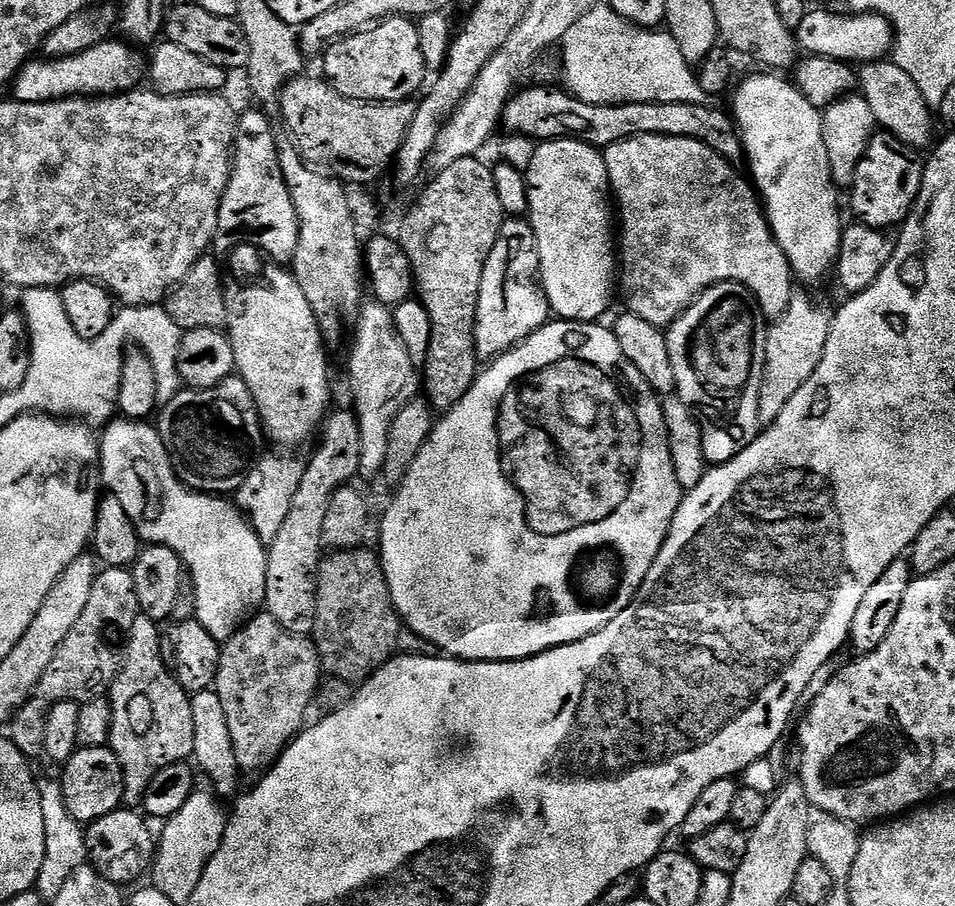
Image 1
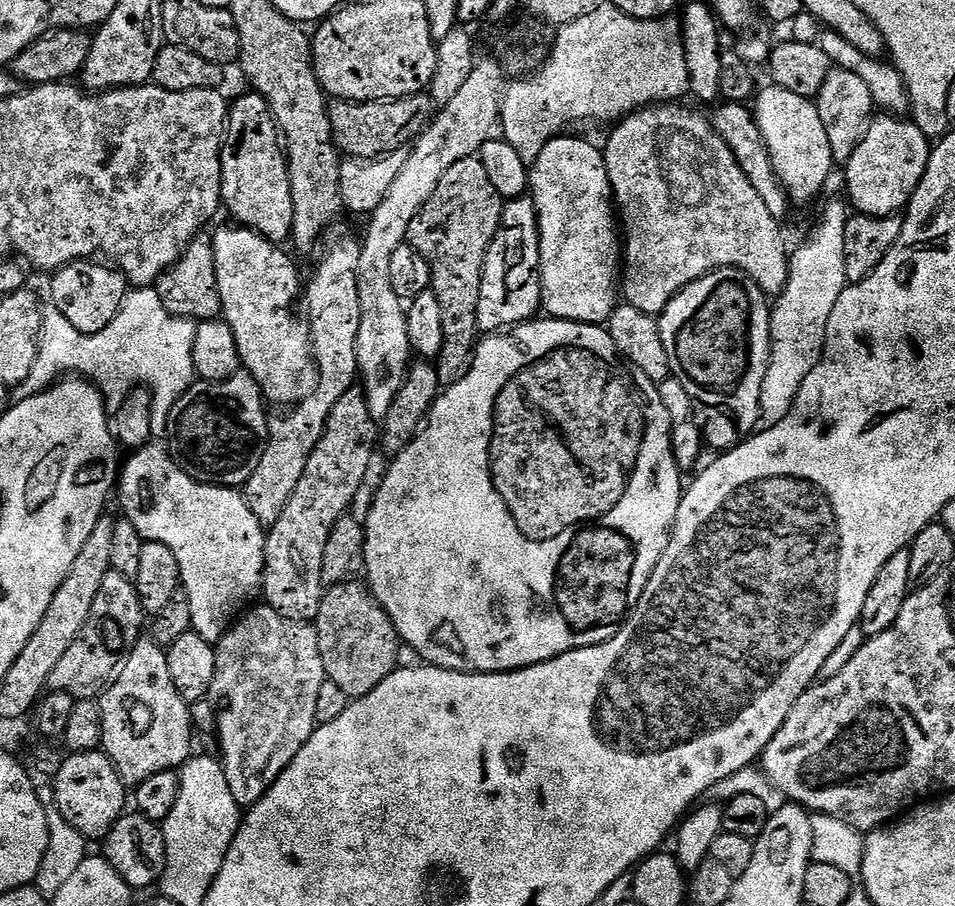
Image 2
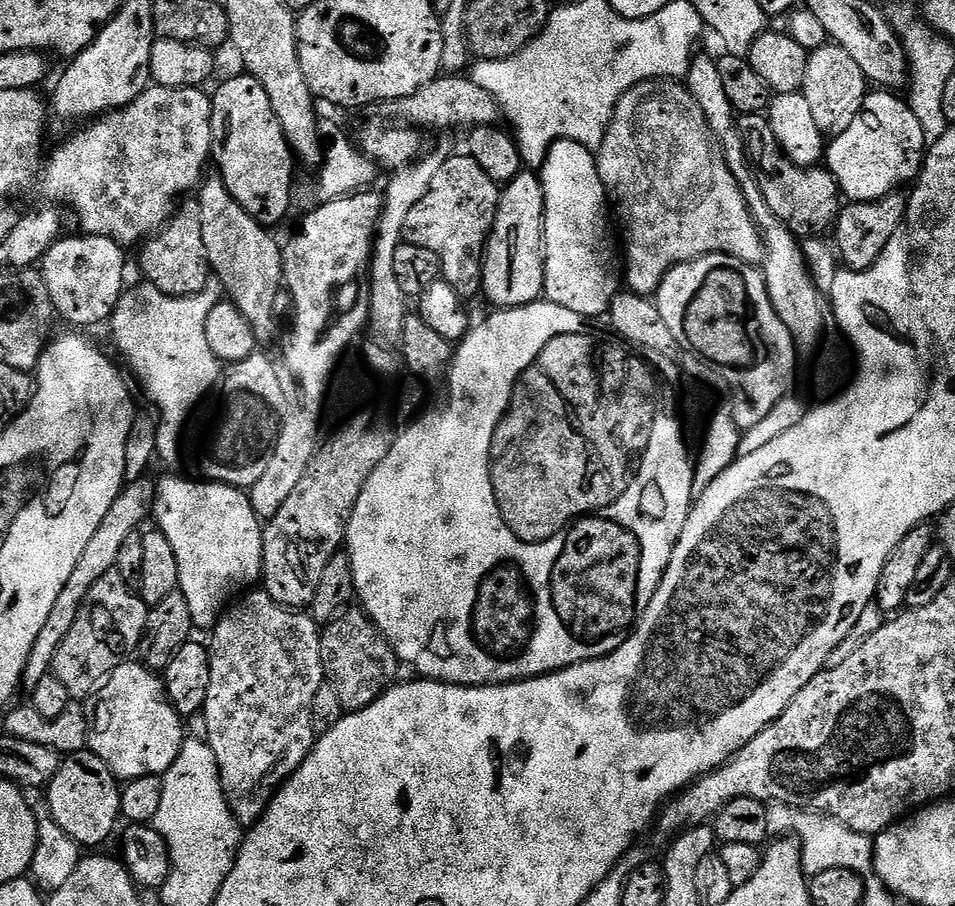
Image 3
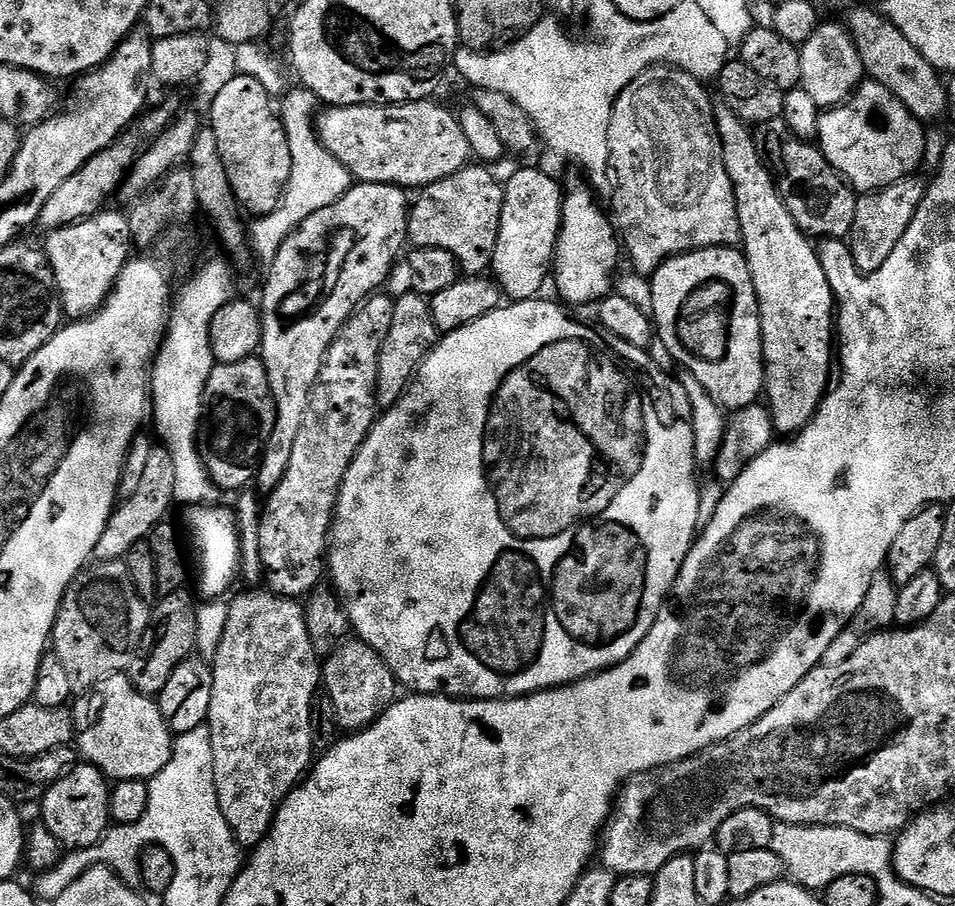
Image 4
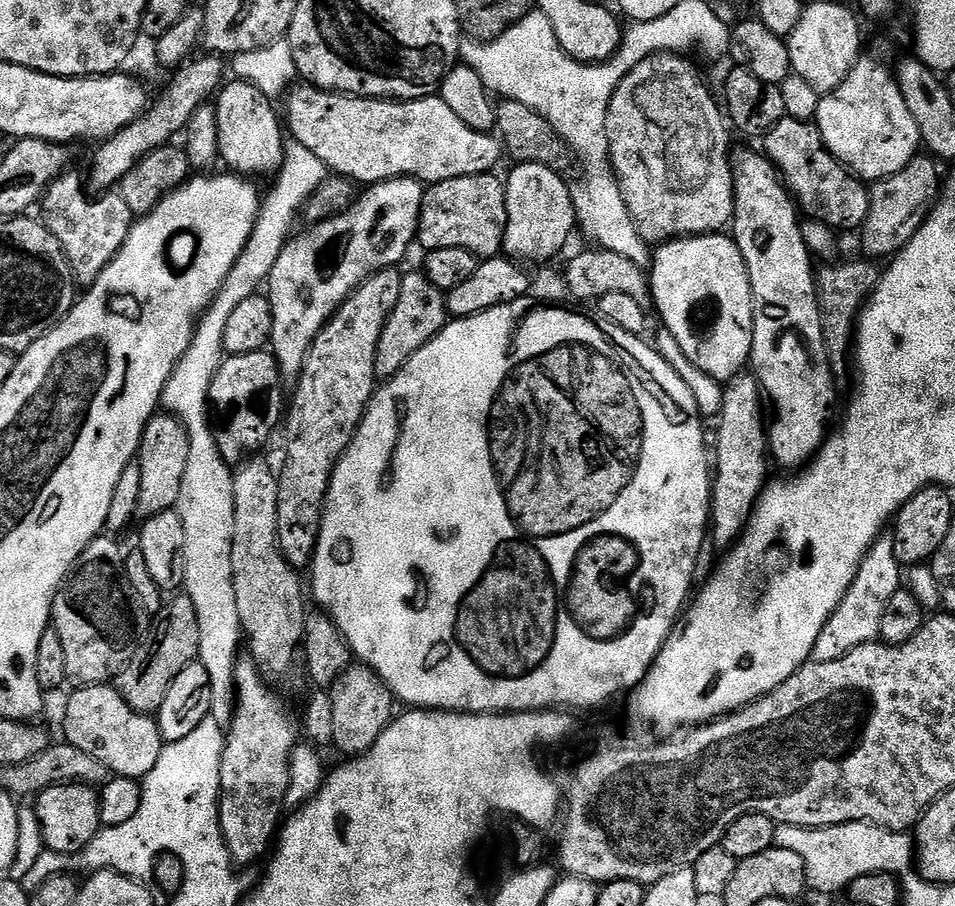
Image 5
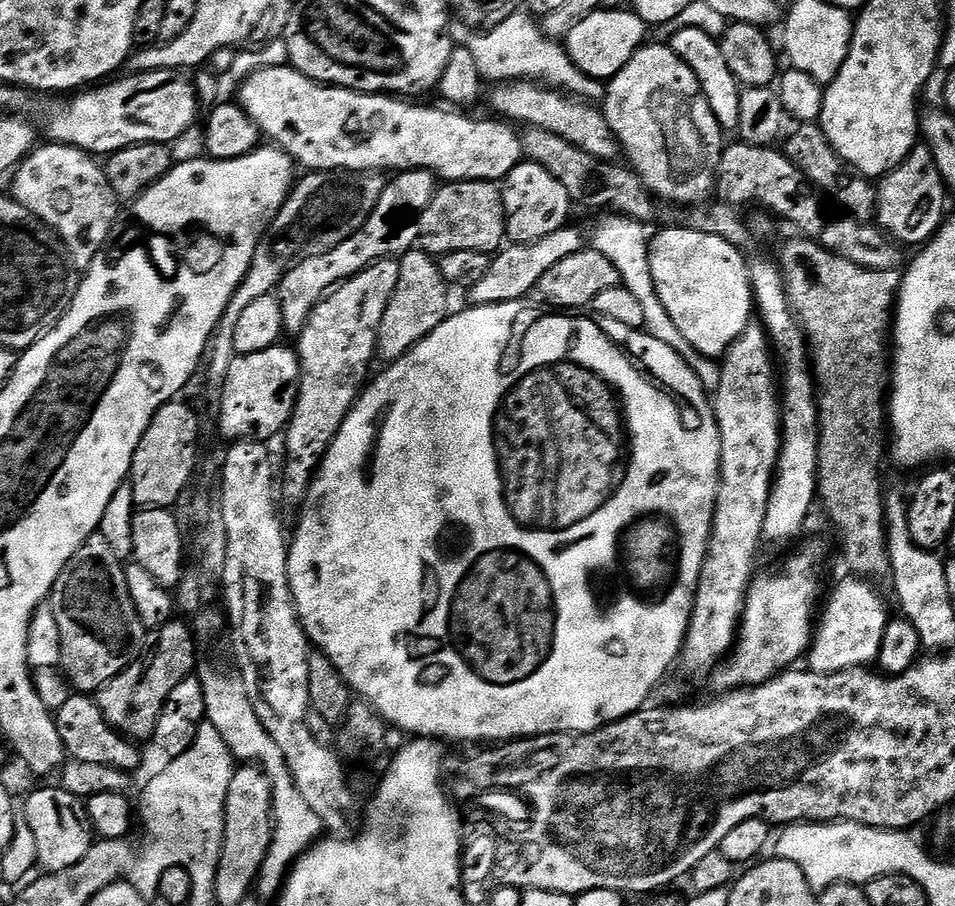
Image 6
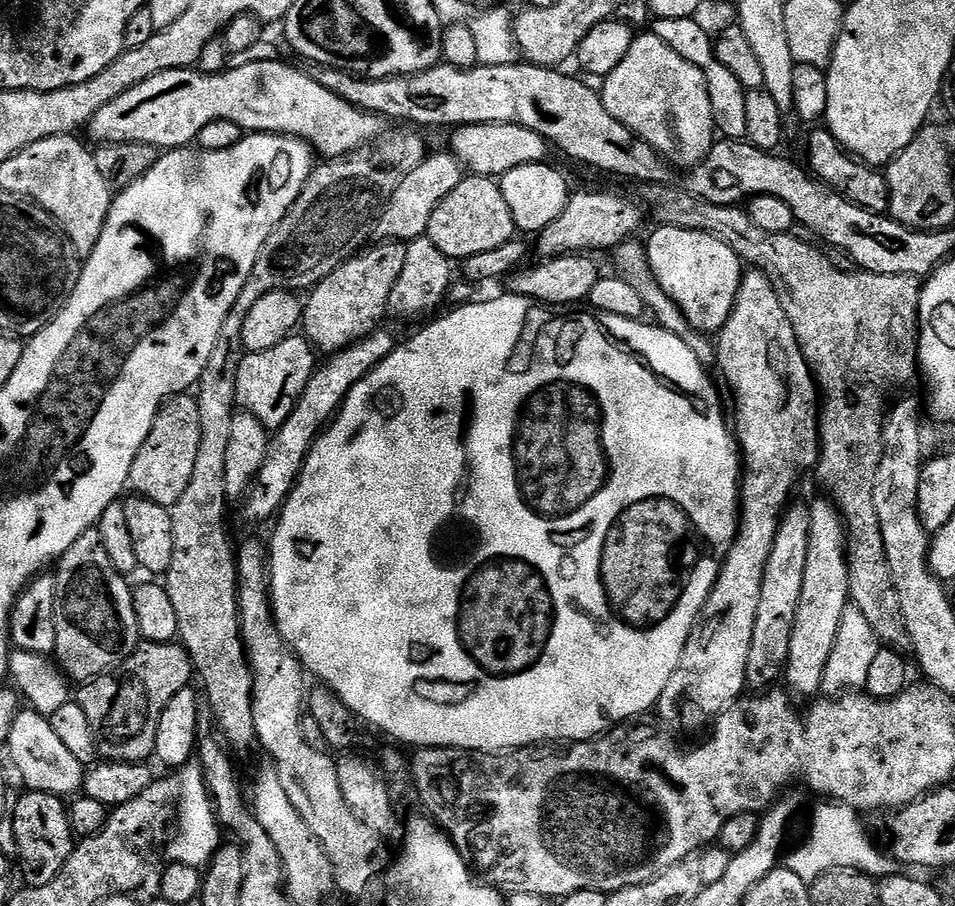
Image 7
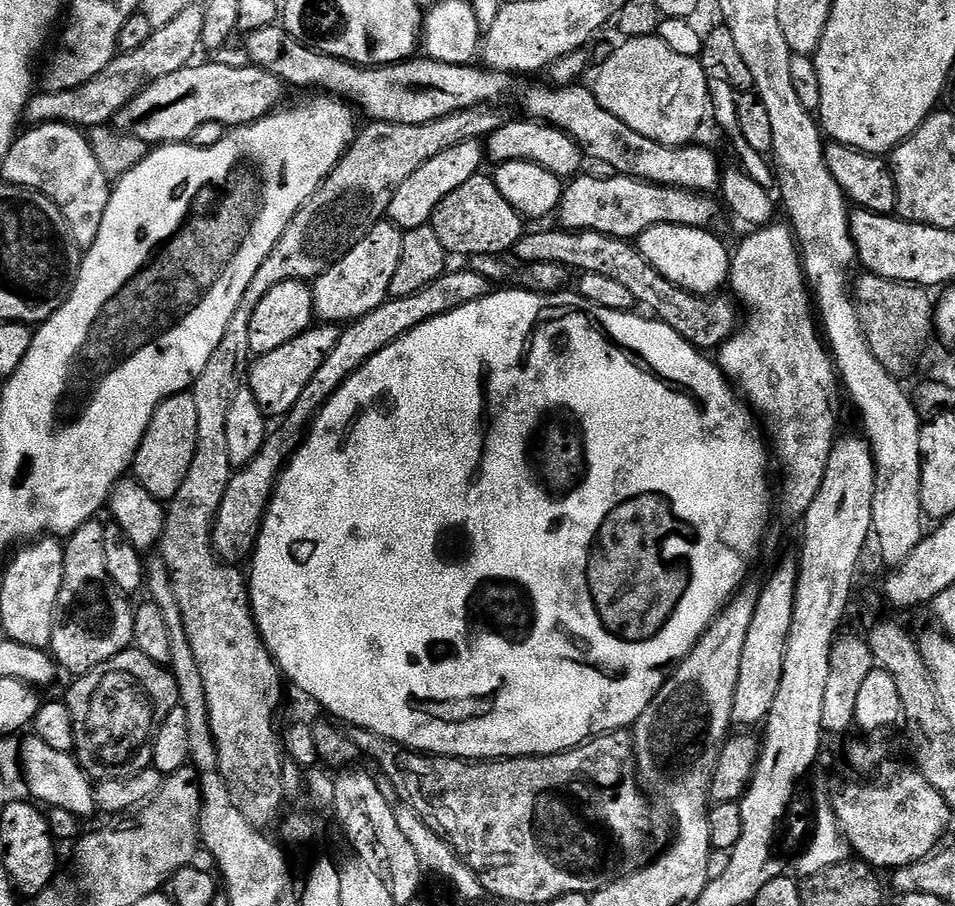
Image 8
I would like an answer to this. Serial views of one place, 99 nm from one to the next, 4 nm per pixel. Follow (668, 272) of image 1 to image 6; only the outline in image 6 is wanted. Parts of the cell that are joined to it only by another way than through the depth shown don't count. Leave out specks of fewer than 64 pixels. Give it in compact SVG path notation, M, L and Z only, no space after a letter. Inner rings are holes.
M649 43L647 46L637 49L636 53L633 54L633 57L630 58L621 72L607 81L606 91L602 97L602 111L606 122L610 126L610 130L616 136L616 142L620 146L620 151L623 159L626 161L627 167L636 172L638 178L647 186L649 192L656 197L657 201L664 202L664 200L669 200L672 204L699 206L713 195L716 186L716 171L718 170L720 159L726 147L726 139L724 140L726 132L721 128L718 120L715 118L710 104L706 100L706 94L703 93L702 86L699 84L699 80L694 74L694 70L674 52L671 46L664 45L663 48L660 44L651 44L652 43Z

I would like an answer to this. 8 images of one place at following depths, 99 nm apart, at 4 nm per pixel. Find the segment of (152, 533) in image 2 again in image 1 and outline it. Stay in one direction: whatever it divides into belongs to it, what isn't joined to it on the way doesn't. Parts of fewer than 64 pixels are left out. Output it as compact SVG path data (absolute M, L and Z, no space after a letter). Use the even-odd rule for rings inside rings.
M116 418L103 429L104 437L101 435L98 440L100 480L103 487L105 484L108 487L105 489L116 496L118 502L122 502L141 541L148 544L165 544L178 553L190 577L191 591L196 593L195 620L202 622L202 626L206 626L206 630L210 630L216 640L226 641L261 611L266 594L266 545L258 538L258 534L231 499L206 492L195 492L176 477L171 455L160 437L160 429L153 425L151 428L150 425L151 423L142 420Z

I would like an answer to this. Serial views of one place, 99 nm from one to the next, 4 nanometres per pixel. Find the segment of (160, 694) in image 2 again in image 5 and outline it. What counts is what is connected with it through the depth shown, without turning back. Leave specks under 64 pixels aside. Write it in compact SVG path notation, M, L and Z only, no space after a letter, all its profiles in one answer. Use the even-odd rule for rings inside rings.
M111 683L90 684L77 687L75 690L77 692L69 698L68 705L64 708L63 739L78 746L78 750L84 751L85 754L90 754L90 758L98 758L98 762L102 762L102 766L106 766L109 773L143 781L144 776L150 774L150 770L154 770L154 762L158 762L160 751L165 745L160 738L155 719L143 712L135 712Z

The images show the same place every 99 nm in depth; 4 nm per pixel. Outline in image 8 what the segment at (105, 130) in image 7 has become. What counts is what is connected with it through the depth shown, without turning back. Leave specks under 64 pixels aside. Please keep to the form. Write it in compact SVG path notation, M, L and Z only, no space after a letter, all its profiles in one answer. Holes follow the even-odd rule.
M215 62L208 64L193 63L191 66L178 70L174 74L166 74L166 78L158 78L150 86L143 88L139 94L119 112L114 126L118 131L130 134L134 138L142 138L150 146L161 144L183 144L191 141L194 130L205 122L218 122L225 126L253 124L263 116L268 116L281 107L280 100L286 92L286 85L277 76L255 66L235 68Z

